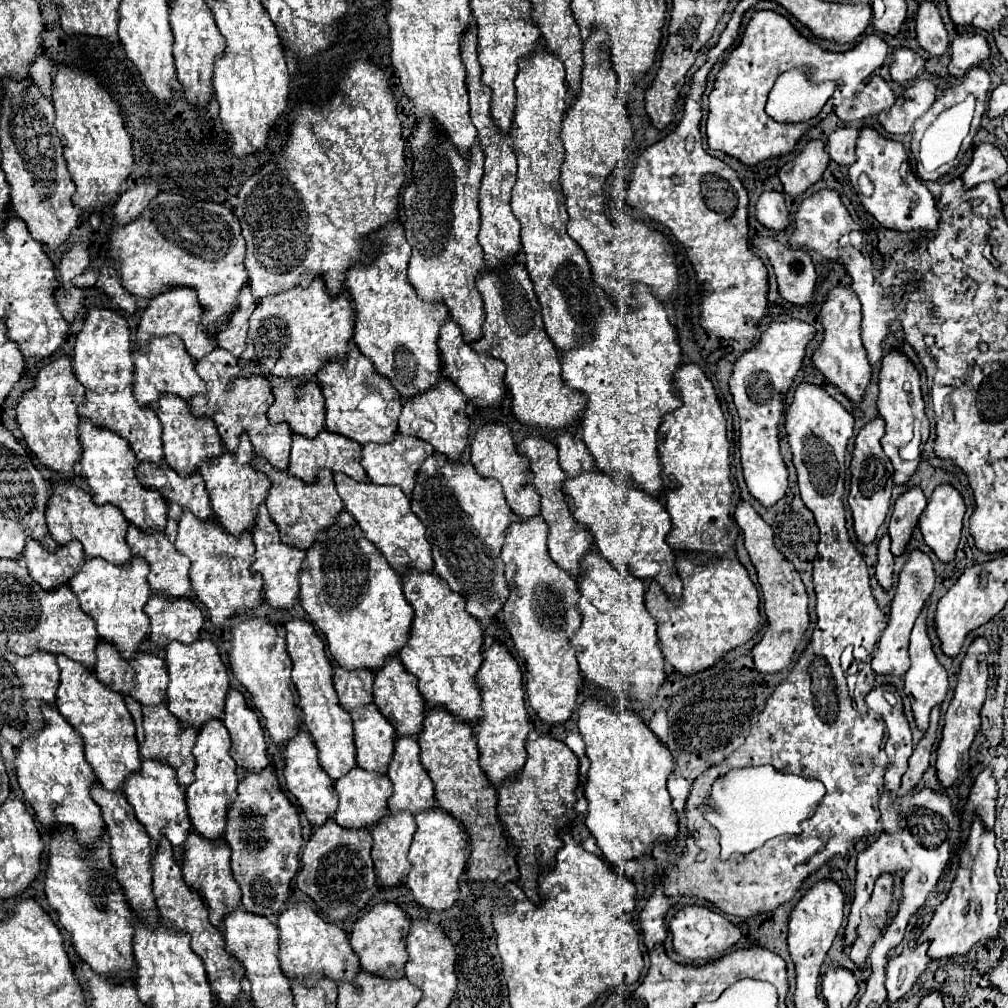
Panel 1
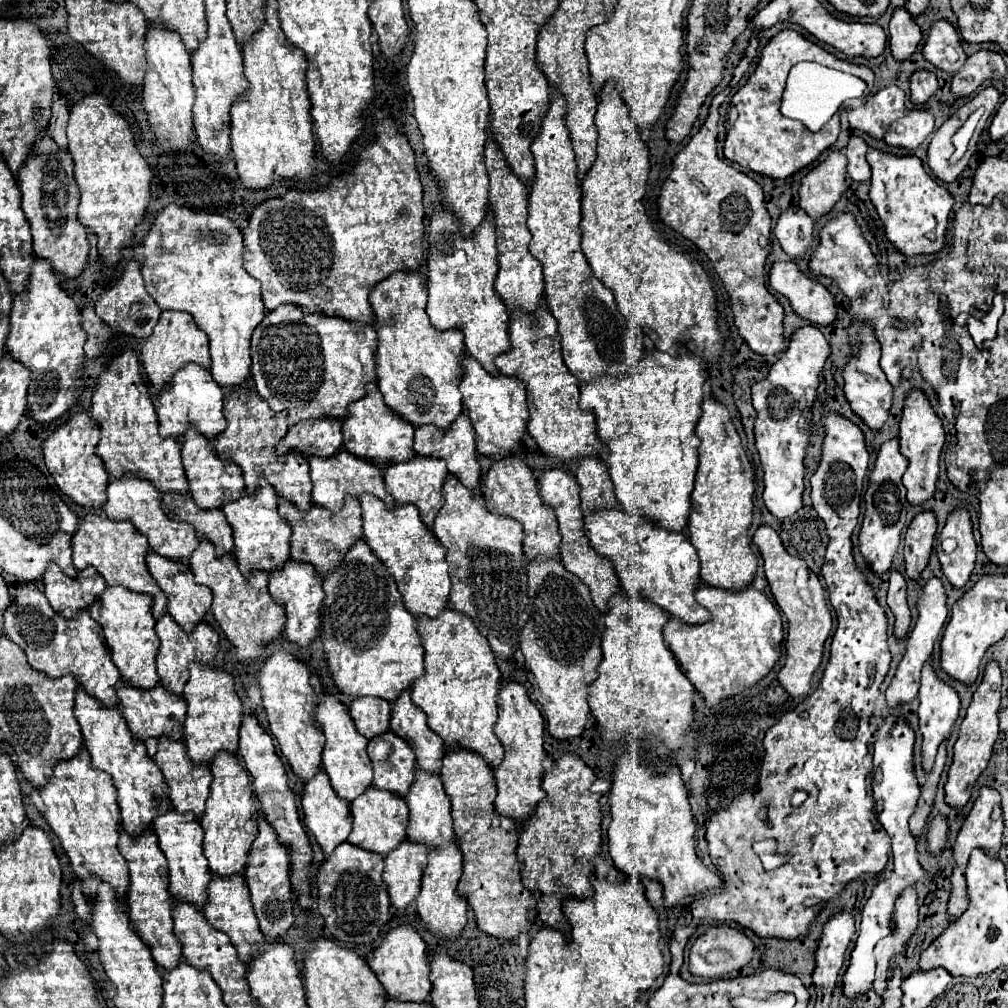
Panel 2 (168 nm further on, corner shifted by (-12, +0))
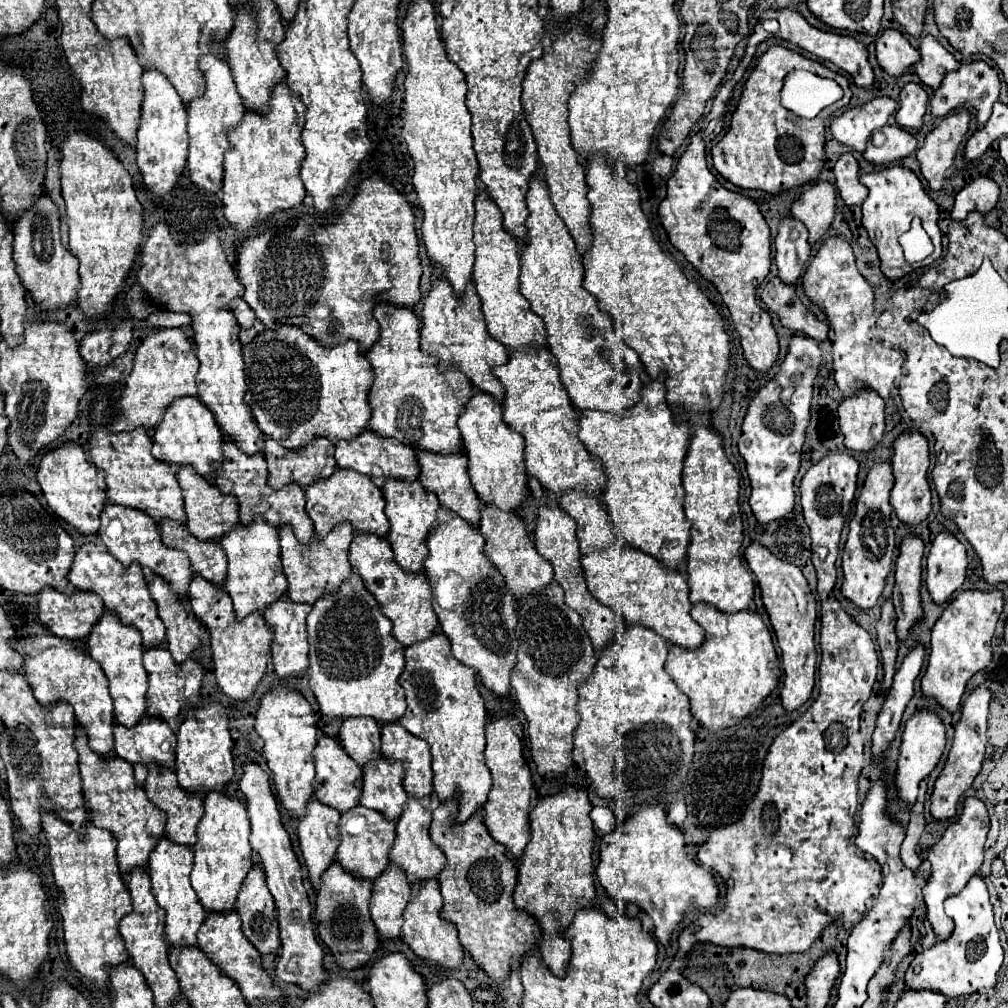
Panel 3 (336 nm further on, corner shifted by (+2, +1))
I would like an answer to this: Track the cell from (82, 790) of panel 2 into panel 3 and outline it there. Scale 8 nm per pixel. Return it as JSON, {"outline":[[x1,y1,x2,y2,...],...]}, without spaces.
{"outline":[[44,813,42,823,50,847,54,881,60,891,58,903,68,961,100,991,108,991,108,967,130,959,120,939,118,925,124,915,132,913,132,899,118,869,116,839,108,831,96,829,92,823,86,825,86,839,78,839,76,831,54,813]]}

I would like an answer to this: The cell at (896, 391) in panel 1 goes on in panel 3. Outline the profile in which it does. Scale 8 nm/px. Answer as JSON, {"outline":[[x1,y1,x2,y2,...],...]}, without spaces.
{"outline":[[902,433,896,441,894,441,894,457,892,457,892,473,894,473,894,489,892,489,892,497,890,503,898,515,898,519,908,525,908,527,918,527,928,513,932,511,932,493,930,493,930,485,926,479,928,473,928,441,924,435,920,433]]}

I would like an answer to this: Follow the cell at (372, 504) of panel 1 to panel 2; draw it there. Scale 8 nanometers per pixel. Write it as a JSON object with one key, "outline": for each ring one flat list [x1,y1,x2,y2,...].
{"outline":[[362,494,360,506,364,518,364,538,394,576,406,608,414,616,436,616,446,606,450,592,450,576,444,554,446,548,442,548,436,536,432,536,430,528,422,522,418,508,412,504,396,504,394,510,388,510,380,498]]}

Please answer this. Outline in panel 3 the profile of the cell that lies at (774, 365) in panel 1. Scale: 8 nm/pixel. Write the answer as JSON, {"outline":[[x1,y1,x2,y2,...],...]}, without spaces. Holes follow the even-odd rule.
{"outline":[[802,335,792,337,790,351,780,365,778,375,756,393,748,407,738,449,746,461,746,471,752,485,750,507,760,523,782,519,794,509,794,479,800,469,802,445,806,439,806,427,810,423,814,379,820,363,822,351,814,339],[786,389,790,389,790,395]]}

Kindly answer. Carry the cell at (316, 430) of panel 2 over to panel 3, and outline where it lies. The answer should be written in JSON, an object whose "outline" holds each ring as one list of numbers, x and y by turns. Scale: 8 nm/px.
{"outline":[[266,439,266,463,268,463,268,485,272,489,282,489,288,483,298,483,302,489,308,483,316,483,316,479,328,479,332,471,336,471,336,459,334,459,334,445,328,443,328,439,314,439,308,447,298,451,288,451,280,447,280,443]]}

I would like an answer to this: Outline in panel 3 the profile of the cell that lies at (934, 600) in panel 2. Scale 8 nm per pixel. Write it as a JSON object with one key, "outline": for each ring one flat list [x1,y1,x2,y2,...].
{"outline":[[916,645,906,655,900,669,896,671,892,689,884,697,884,705,882,705,882,711,878,715,876,731,872,735,872,739,874,739,872,757,882,757,884,751,894,741,894,737,896,737,896,733,900,729,902,713,904,713,908,701,914,695,914,681,916,681,916,677,920,673,922,661,924,661,924,649,922,649,922,645]]}

